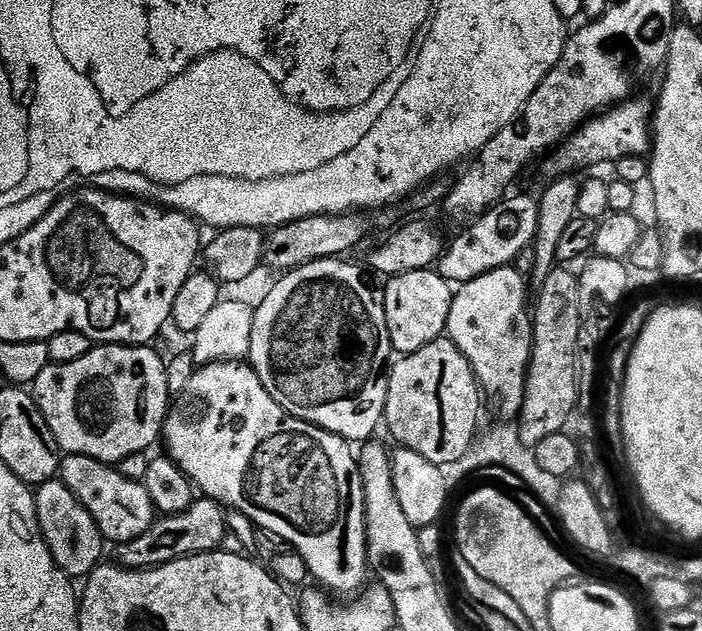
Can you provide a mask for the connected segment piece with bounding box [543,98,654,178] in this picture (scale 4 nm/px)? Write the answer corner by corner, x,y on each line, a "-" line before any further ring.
629,98
623,104
587,120
576,133
568,137
543,161
544,172
548,178
576,176
583,168
592,168
595,164
608,164
627,156
647,157
652,151
652,118
654,108
644,100

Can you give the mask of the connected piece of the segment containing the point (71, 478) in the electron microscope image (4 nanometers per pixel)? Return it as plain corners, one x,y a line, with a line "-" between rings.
65,455
60,462
59,479
90,510
94,522
100,527
105,541
116,540
117,545
146,534
146,530
157,519
158,513
152,504
150,494
138,480
131,480
120,473
119,467
103,464
89,456

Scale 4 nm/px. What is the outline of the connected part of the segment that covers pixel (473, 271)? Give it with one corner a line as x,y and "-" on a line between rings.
509,195
483,216
476,217
463,229
456,241
445,247
439,261
438,271
453,285
459,286
474,278
482,278
490,270
515,265
522,250
533,247
538,230
539,199
533,196

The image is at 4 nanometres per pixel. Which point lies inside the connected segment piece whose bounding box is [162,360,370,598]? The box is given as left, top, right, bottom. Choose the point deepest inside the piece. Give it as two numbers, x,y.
302,484

